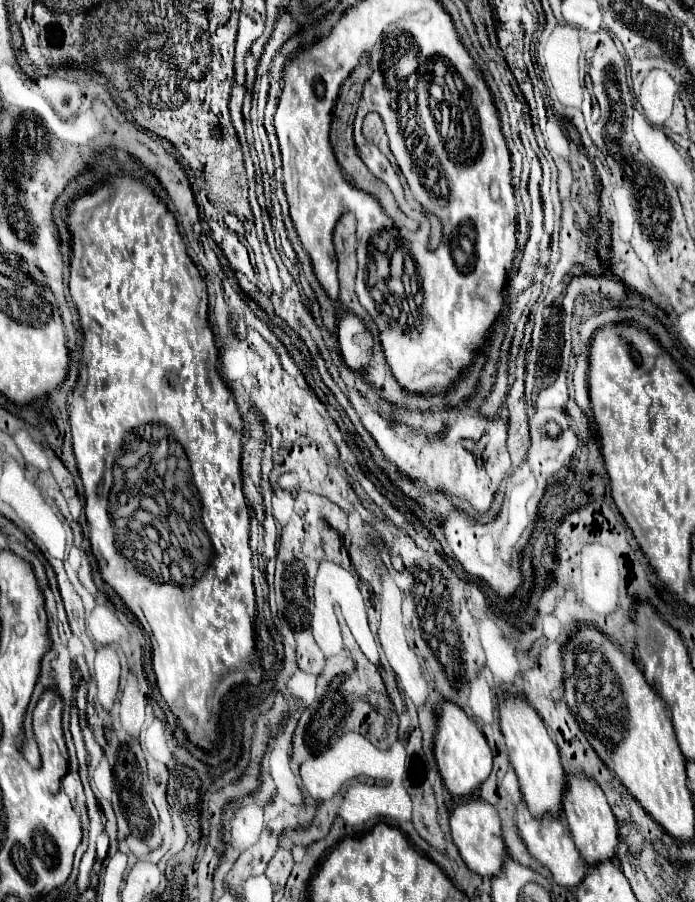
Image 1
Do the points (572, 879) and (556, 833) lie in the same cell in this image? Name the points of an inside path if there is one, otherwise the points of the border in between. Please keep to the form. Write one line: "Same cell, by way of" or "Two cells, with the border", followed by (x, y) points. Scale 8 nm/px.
Same cell, by way of (558, 854)

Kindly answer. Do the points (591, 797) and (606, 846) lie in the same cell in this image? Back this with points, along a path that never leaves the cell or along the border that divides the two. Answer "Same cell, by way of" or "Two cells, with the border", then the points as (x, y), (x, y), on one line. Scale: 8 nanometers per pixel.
Same cell, by way of (598, 822)

